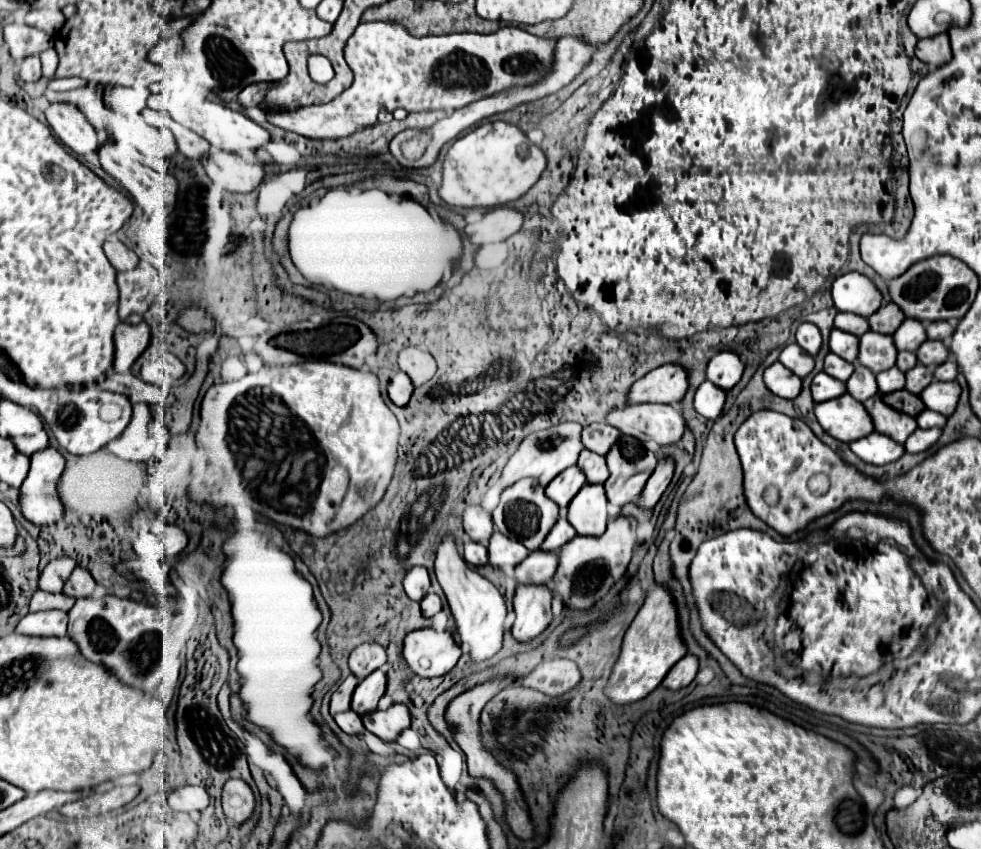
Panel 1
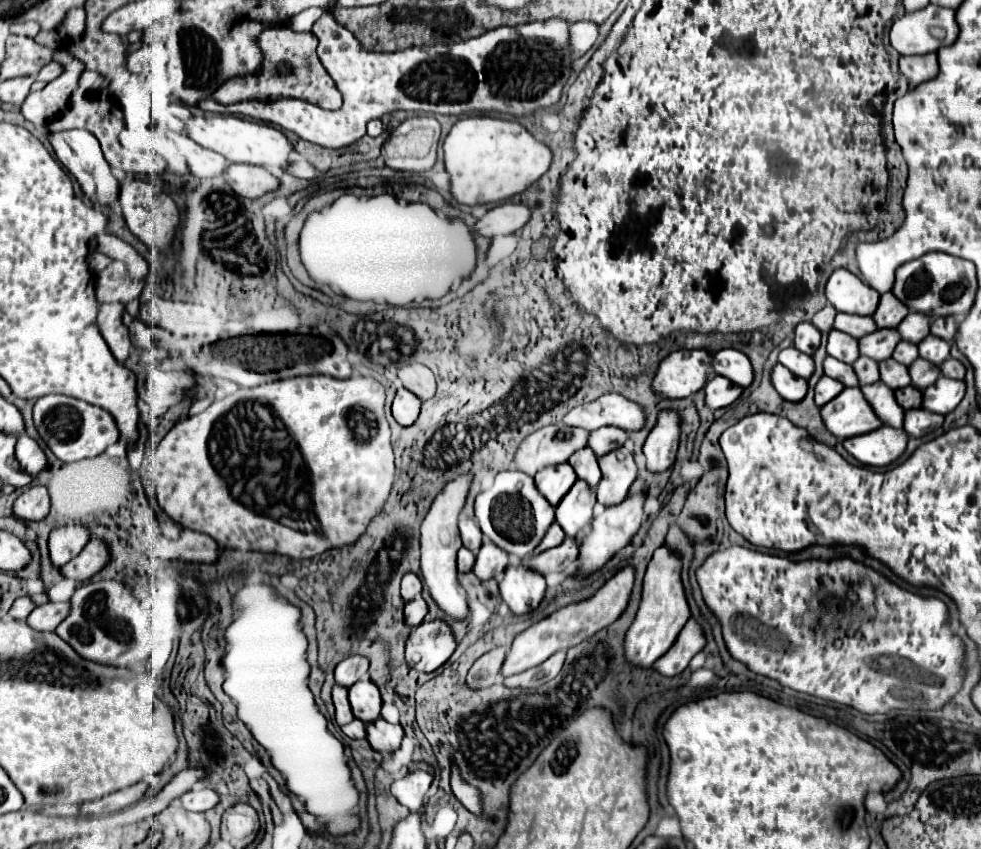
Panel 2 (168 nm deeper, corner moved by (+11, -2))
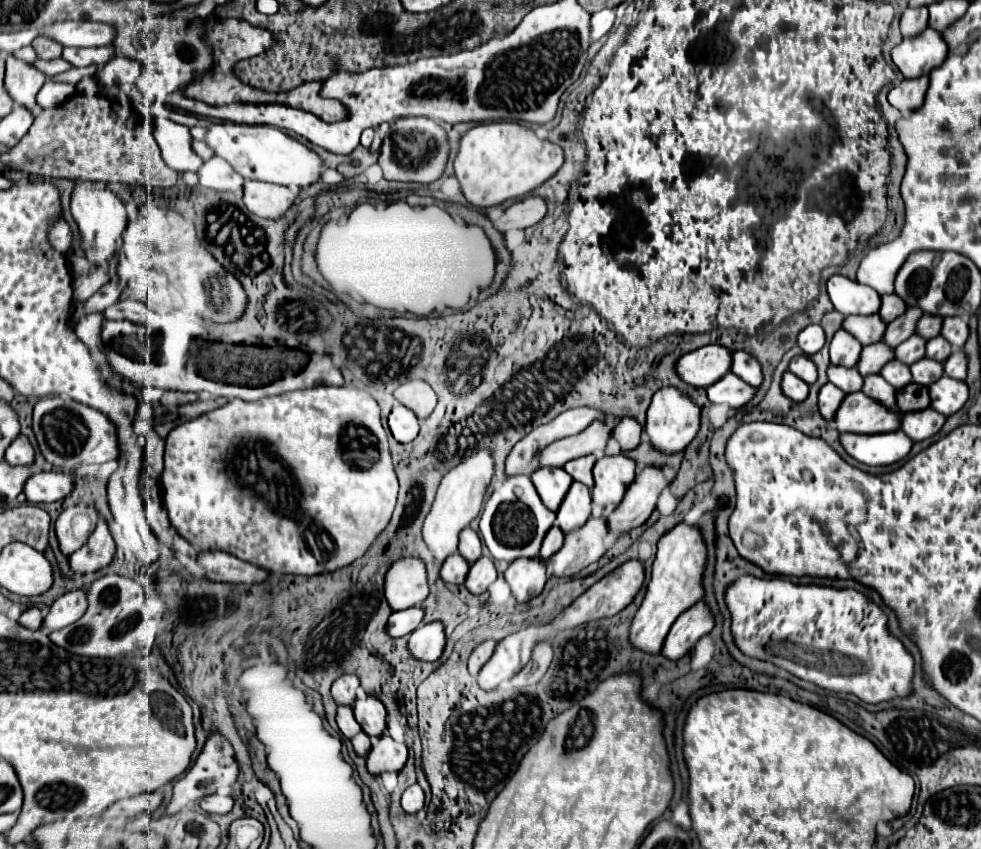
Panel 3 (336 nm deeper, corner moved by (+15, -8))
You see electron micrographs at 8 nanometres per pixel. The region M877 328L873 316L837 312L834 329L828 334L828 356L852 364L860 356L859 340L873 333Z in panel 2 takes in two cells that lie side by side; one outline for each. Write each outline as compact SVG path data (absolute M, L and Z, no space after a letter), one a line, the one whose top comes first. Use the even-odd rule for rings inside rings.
M842 312L836 313L834 328L838 331L843 331L843 333L847 333L858 340L878 329L873 320L873 316L854 315Z
M835 328L828 334L826 349L828 356L842 363L855 363L855 360L860 356L859 340Z

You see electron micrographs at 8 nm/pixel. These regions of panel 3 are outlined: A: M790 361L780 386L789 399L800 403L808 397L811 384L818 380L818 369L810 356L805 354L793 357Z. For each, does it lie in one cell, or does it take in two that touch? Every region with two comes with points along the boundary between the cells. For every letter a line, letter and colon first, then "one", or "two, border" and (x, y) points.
A: two, border (787, 370), (799, 377), (810, 385)

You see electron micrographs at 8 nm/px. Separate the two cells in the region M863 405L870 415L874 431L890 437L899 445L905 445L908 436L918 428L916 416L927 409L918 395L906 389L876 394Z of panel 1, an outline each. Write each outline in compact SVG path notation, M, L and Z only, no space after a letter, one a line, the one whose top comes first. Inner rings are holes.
M906 389L893 391L893 393L881 394L882 402L886 403L895 411L905 413L910 417L916 418L924 409L927 409L922 403L922 400L918 395L909 393Z
M881 394L864 401L864 410L870 415L874 431L905 445L908 436L918 428L916 418L895 411L882 402Z

